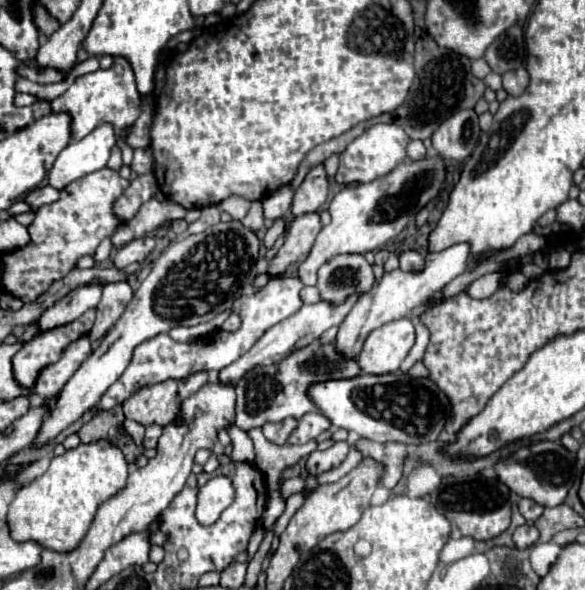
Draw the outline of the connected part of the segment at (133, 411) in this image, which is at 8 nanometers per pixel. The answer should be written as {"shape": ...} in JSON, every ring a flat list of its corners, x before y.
{"shape":[[165,380,161,384,147,386,145,390,139,390,133,398,123,402,123,412,125,412,125,418,135,420,141,426,157,424,157,426,165,428,169,424,179,424,179,422,175,422,181,412,181,400,177,398,177,380]]}

